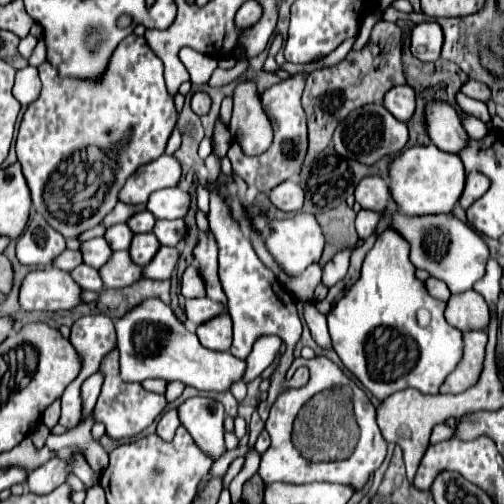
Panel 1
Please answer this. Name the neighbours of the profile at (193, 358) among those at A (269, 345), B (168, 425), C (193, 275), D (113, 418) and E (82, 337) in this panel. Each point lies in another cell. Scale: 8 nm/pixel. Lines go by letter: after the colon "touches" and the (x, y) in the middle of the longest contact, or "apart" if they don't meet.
A: touches (246, 369)
B: apart
C: apart
D: touches (120, 371)
E: touches (115, 333)

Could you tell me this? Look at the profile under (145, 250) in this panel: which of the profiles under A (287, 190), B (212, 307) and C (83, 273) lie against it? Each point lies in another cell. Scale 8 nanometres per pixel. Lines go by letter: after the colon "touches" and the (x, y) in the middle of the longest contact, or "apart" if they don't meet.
A: apart
B: apart
C: apart

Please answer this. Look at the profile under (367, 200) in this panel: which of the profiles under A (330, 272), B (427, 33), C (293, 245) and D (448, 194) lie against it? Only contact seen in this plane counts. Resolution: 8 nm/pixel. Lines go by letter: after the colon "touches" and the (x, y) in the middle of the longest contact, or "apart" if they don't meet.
A: apart
B: apart
C: apart
D: touches (389, 189)

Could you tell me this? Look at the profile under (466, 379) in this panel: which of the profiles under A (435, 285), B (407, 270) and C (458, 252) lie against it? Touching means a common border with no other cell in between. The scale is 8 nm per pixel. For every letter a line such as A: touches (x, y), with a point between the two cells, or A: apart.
A: apart
B: touches (456, 365)
C: apart

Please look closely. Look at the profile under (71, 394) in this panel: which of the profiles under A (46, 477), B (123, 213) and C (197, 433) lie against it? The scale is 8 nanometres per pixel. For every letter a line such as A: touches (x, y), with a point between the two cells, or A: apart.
A: apart
B: apart
C: apart

